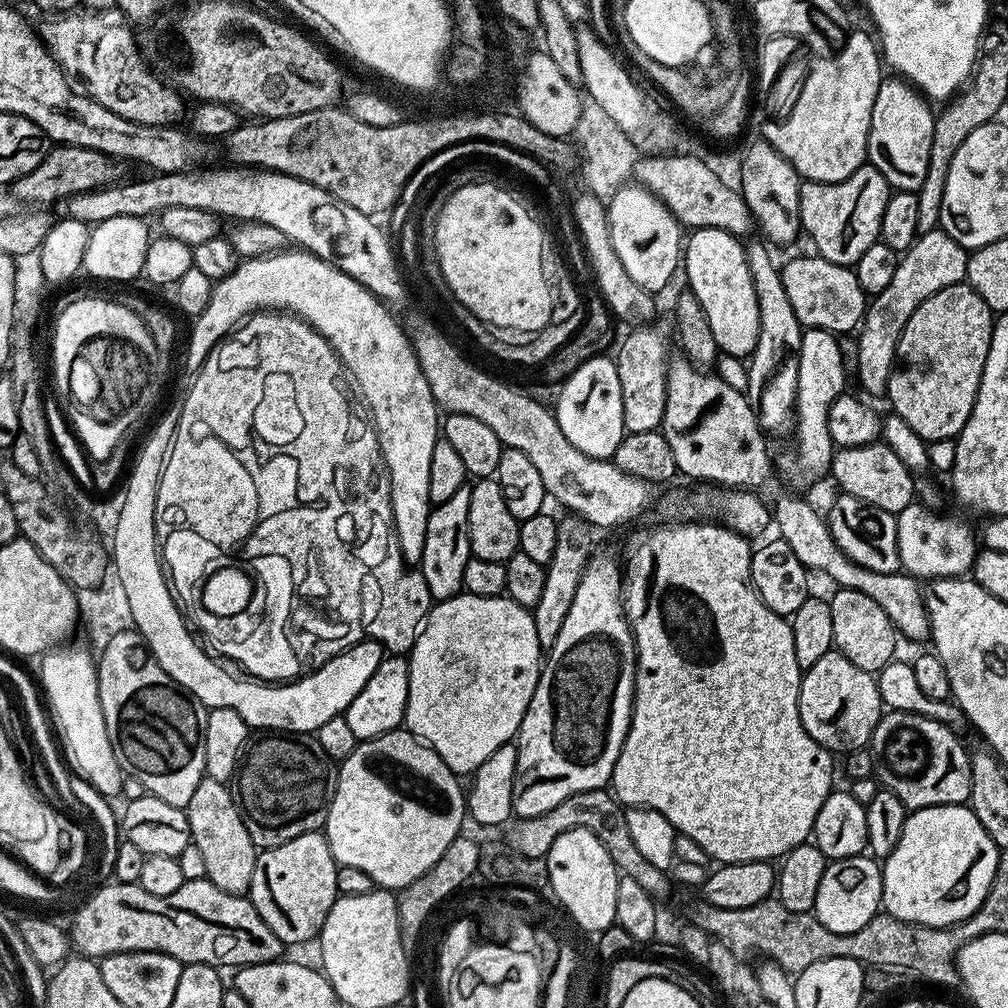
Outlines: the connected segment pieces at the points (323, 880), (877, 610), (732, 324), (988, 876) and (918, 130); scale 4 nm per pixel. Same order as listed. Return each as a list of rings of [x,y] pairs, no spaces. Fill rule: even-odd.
[[[323,831],[307,832],[298,838],[290,838],[290,842],[263,849],[257,855],[250,899],[266,926],[274,930],[285,946],[300,944],[319,933],[338,895],[337,867],[328,837]]]
[[[840,588],[830,596],[830,619],[834,621],[834,638],[832,639],[835,651],[841,652],[858,670],[866,670],[878,674],[883,668],[893,663],[896,652],[898,633],[896,627],[886,618],[882,606],[874,602],[866,594],[853,588]]]
[[[698,228],[687,237],[686,251],[682,256],[682,272],[688,275],[687,287],[697,296],[701,309],[709,320],[714,342],[719,351],[728,356],[751,357],[760,337],[760,315],[758,298],[754,294],[754,282],[748,269],[748,259],[744,256],[745,245],[739,244],[737,237],[724,228]]]
[[[943,804],[917,808],[904,817],[902,838],[898,846],[883,861],[884,898],[882,908],[887,915],[907,924],[921,924],[927,928],[951,928],[968,920],[982,906],[990,894],[998,870],[1001,849],[982,826],[971,807],[962,804]]]
[[[885,79],[880,85],[878,94],[874,98],[874,110],[870,122],[870,134],[868,135],[868,159],[867,163],[873,164],[886,178],[889,189],[901,192],[919,192],[922,182],[926,178],[926,170],[930,166],[930,142],[934,134],[933,105],[907,79]]]

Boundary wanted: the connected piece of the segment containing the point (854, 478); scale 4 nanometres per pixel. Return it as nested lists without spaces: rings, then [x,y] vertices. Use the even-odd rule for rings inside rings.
[[[883,442],[867,444],[858,448],[842,448],[833,455],[830,476],[836,479],[841,493],[858,498],[882,510],[899,514],[914,500],[913,473],[894,454],[894,450]]]

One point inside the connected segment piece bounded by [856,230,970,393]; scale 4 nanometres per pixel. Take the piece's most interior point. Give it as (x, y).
(934, 260)

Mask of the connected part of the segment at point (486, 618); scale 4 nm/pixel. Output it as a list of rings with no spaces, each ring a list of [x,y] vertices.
[[[457,594],[451,596],[448,600],[442,600],[433,603],[432,609],[428,611],[428,617],[424,623],[424,628],[418,634],[418,638],[414,642],[410,655],[407,657],[408,661],[408,697],[406,698],[406,710],[404,711],[404,723],[403,727],[407,731],[411,732],[413,736],[424,741],[428,747],[433,748],[442,758],[442,762],[446,762],[448,769],[457,774],[463,774],[463,772],[468,772],[467,774],[475,773],[478,766],[482,766],[482,762],[486,762],[486,758],[490,758],[490,754],[494,754],[494,750],[498,750],[503,744],[509,743],[519,733],[520,723],[522,718],[526,714],[526,710],[530,706],[530,698],[534,694],[534,690],[538,686],[540,681],[540,669],[542,667],[542,650],[538,646],[538,630],[534,630],[534,618],[532,617],[532,612],[529,609],[522,607],[520,604],[516,603],[515,600],[509,598],[507,595],[502,596],[470,596],[467,594]]]

